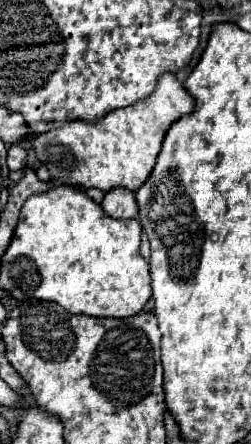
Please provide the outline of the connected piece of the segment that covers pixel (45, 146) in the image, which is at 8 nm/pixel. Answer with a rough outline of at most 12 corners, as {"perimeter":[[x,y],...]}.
{"perimeter":[[172,72],[96,122],[26,134],[56,182],[136,190],[194,108]]}

